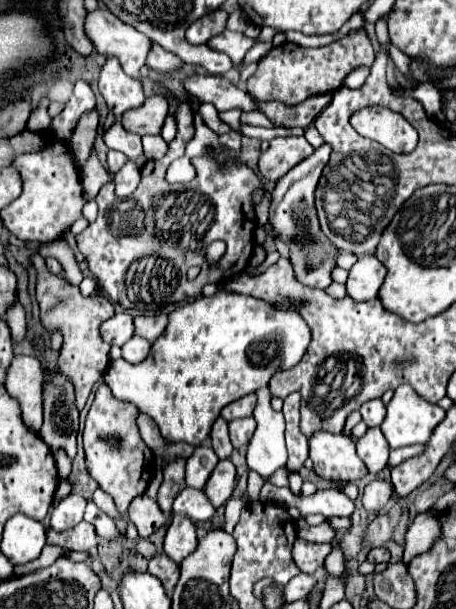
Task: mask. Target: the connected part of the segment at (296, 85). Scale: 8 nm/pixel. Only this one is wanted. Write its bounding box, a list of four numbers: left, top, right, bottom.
[245,28,375,106]

